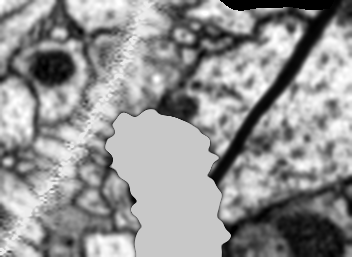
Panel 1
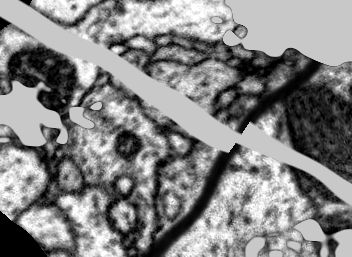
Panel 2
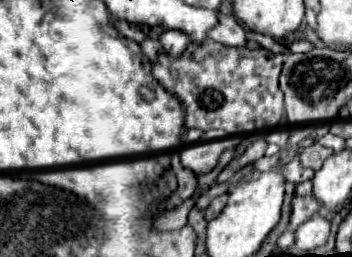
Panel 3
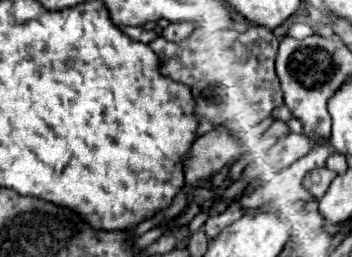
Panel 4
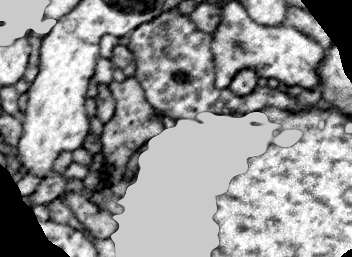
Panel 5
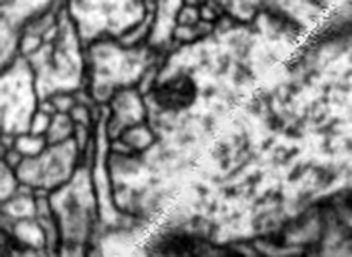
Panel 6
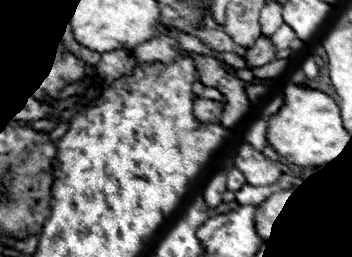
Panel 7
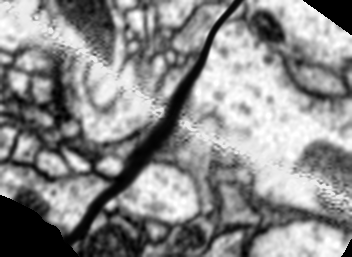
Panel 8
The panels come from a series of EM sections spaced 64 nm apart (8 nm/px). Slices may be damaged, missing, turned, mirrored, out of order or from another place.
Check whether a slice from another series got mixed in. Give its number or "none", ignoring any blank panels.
8

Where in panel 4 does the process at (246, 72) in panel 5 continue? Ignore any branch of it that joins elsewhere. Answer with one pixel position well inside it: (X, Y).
(177, 31)

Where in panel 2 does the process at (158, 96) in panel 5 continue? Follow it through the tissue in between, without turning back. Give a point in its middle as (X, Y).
(106, 135)

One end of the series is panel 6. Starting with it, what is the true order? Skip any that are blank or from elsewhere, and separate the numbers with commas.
6, 7, 1, 4, 3, 2, 5

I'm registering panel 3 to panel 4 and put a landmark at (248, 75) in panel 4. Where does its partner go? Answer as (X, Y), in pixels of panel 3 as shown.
(252, 87)

